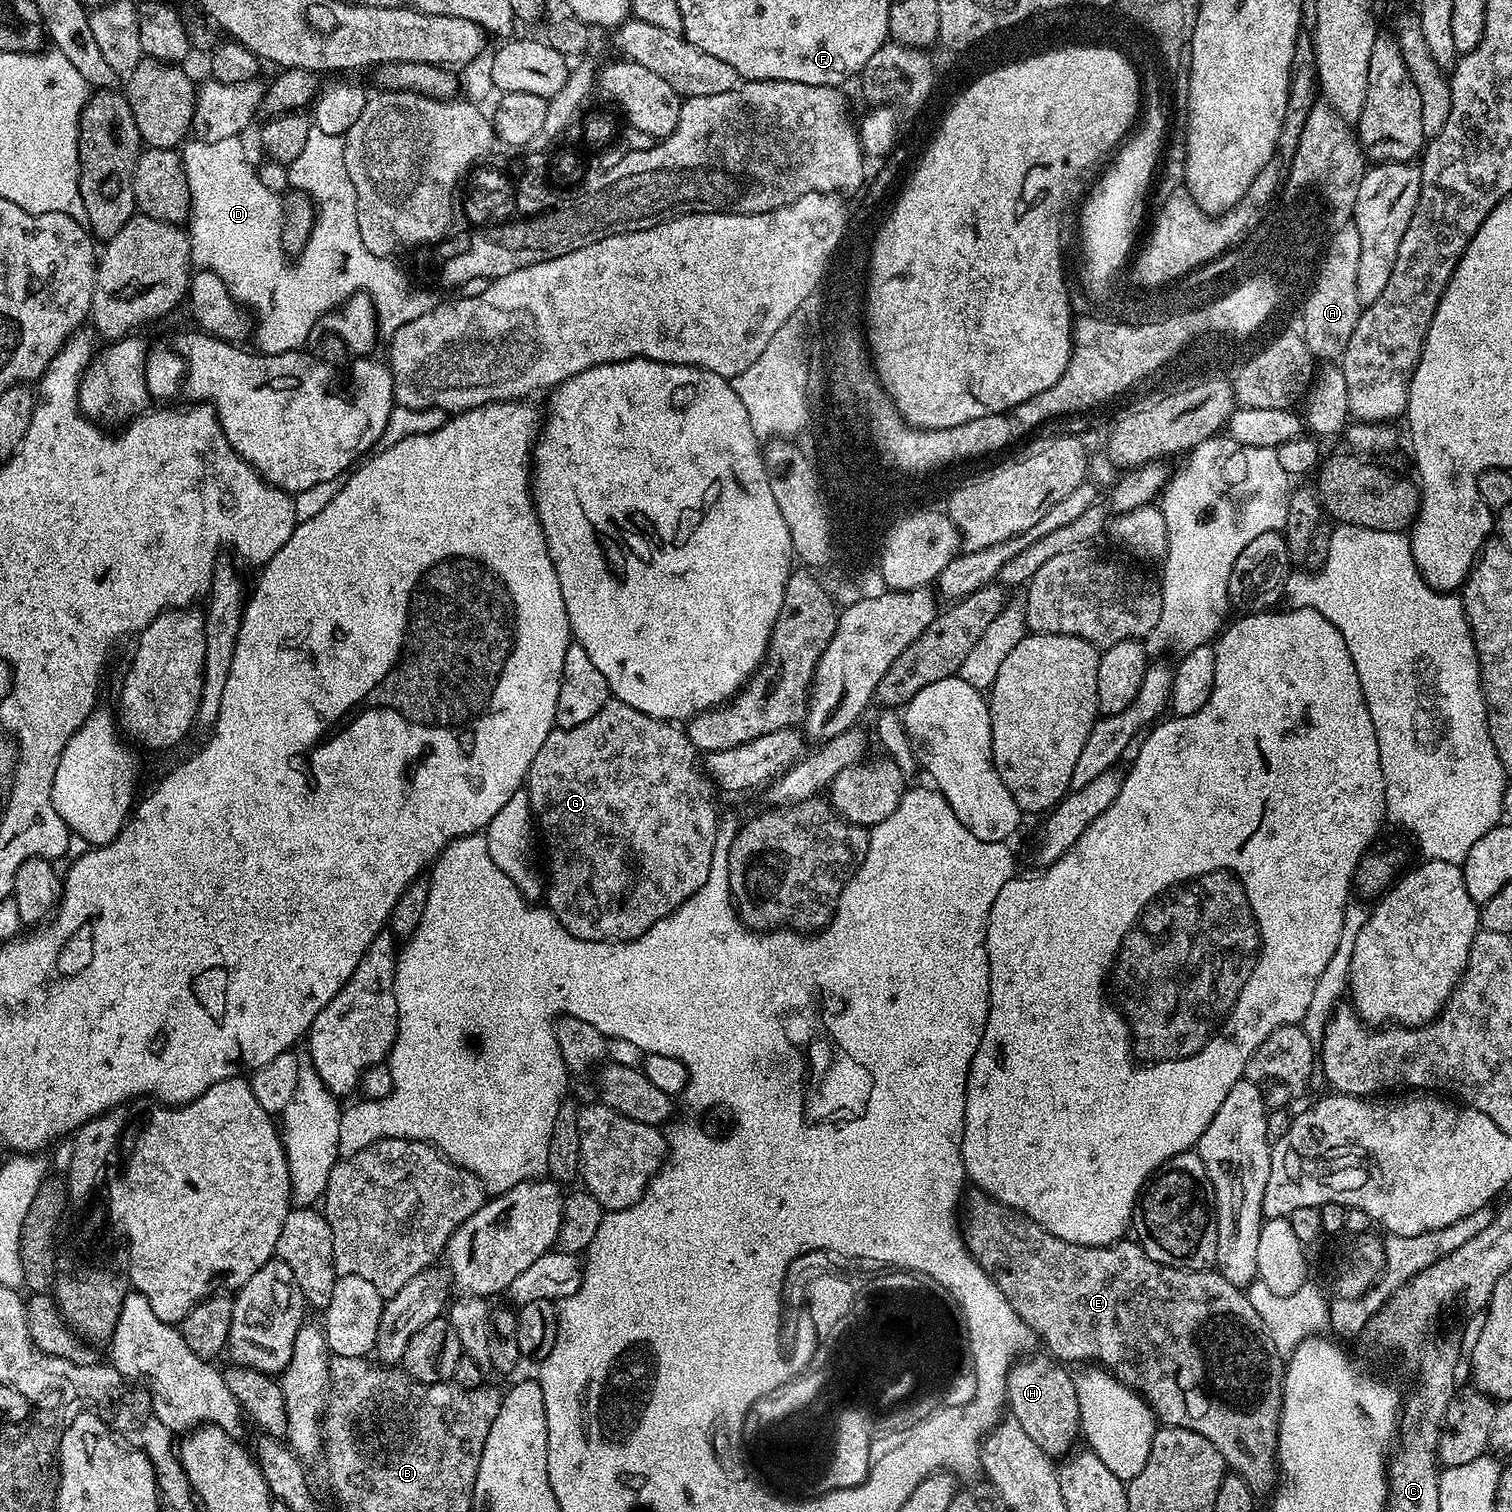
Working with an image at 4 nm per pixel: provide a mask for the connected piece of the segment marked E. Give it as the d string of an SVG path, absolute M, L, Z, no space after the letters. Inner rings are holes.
M979 1190L970 1192L967 1193L962 1204L962 1235L965 1248L981 1264L984 1271L996 1281L998 1290L1006 1298L1006 1302L1012 1307L1014 1314L1019 1316L1021 1322L1028 1327L1029 1333L1036 1335L1037 1332L1038 1335L1044 1336L1044 1344L1049 1348L1047 1351L1057 1361L1067 1362L1069 1365L1095 1362L1097 1365L1103 1366L1117 1380L1143 1396L1161 1425L1169 1428L1185 1428L1202 1434L1202 1438L1206 1438L1206 1442L1211 1442L1214 1450L1218 1450L1218 1454L1222 1454L1225 1465L1248 1483L1253 1494L1260 1494L1260 1492L1268 1494L1273 1491L1278 1480L1276 1443L1278 1442L1286 1364L1282 1359L1282 1354L1274 1346L1262 1318L1258 1318L1258 1310L1254 1310L1254 1306L1250 1306L1245 1289L1234 1286L1234 1282L1230 1282L1221 1272L1215 1270L1191 1272L1189 1268L1171 1268L1154 1262L1154 1258L1150 1258L1146 1254L1146 1250L1142 1250L1140 1243L1132 1238L1121 1238L1115 1244L1108 1244L1104 1248L1087 1248L1081 1244L1066 1242L1062 1238L1050 1234L1042 1226L1038 1226L1038 1222L1022 1215L1021 1212L1007 1208L1004 1204L995 1203L992 1197L987 1196L985 1192Z

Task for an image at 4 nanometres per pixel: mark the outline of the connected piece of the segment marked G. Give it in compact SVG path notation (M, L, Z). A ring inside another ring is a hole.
M610 698L594 718L582 722L582 726L573 728L553 728L552 733L542 742L542 750L534 754L534 762L530 762L526 791L532 807L535 823L544 831L544 840L548 843L548 876L546 872L546 906L562 922L570 934L583 940L607 940L623 942L637 940L654 922L666 918L678 906L682 906L701 888L710 874L710 862L718 856L717 825L722 814L716 809L718 788L710 779L698 761L698 753L690 742L687 731L683 727L667 720L650 718L650 714L642 714L642 710L634 710L634 706L626 706L626 702Z

